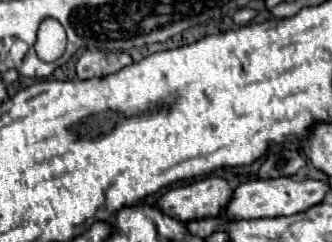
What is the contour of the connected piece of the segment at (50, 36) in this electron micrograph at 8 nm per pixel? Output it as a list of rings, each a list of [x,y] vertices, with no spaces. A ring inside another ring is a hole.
[[[44,20],[40,24],[36,52],[44,62],[58,60],[66,50],[66,32],[56,20]]]

